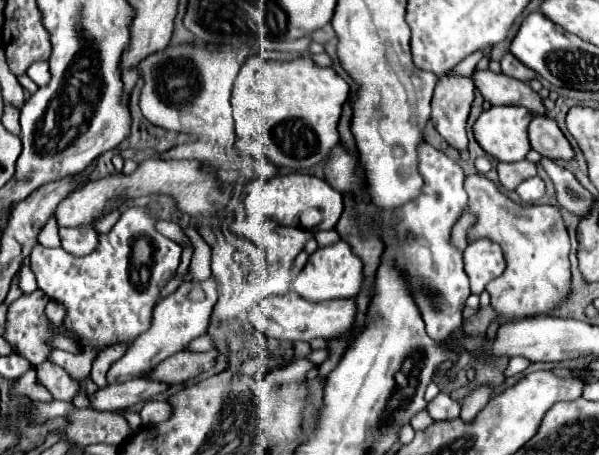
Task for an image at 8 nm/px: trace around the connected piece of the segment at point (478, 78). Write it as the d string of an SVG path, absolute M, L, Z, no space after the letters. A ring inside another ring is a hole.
M474 70L472 82L476 84L478 92L494 104L520 104L534 114L544 114L546 108L542 106L540 96L526 84L516 78L510 78L506 74L496 74L492 70Z

